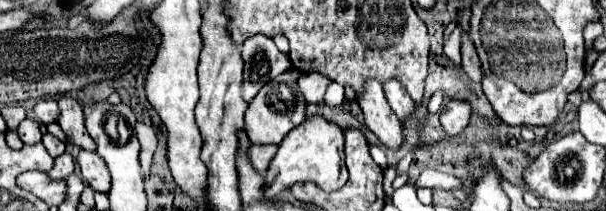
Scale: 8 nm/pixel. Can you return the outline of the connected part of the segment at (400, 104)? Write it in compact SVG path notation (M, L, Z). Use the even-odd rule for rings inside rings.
M389 78L387 82L383 82L383 90L385 90L385 98L389 100L393 112L399 116L399 120L403 120L413 110L415 102L409 98L407 90L397 78Z

